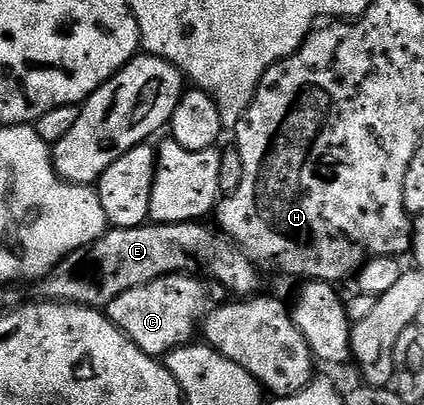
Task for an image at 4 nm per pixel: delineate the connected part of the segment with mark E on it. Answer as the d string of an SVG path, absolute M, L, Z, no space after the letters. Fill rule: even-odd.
M203 221L170 222L167 224L145 224L134 228L109 229L93 246L82 248L70 256L66 256L56 265L55 270L48 275L49 299L57 302L71 302L74 306L91 306L93 308L106 308L122 292L130 292L130 288L138 288L142 284L150 284L155 278L168 278L172 274L191 274L203 276L205 279L213 278L221 282L228 290L233 290L236 296L252 296L257 293L256 273L258 267L244 255L244 251L223 232L211 230L204 226Z

